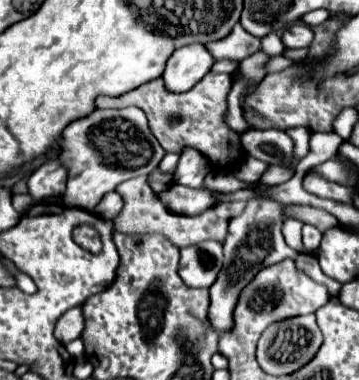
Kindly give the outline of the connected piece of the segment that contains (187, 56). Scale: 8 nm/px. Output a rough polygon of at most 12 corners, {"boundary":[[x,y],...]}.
{"boundary":[[201,43],[181,47],[163,71],[165,87],[183,93],[201,81],[213,57]]}

